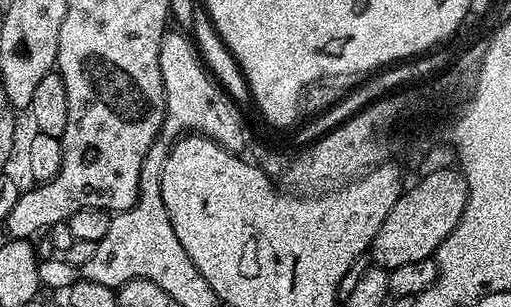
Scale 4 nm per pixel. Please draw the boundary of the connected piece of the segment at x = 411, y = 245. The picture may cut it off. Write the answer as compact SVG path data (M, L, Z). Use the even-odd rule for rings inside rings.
M454 167L427 175L416 183L404 190L395 207L391 207L391 215L383 219L383 227L379 227L371 246L374 266L390 270L433 257L443 239L455 231L469 198L465 174Z

